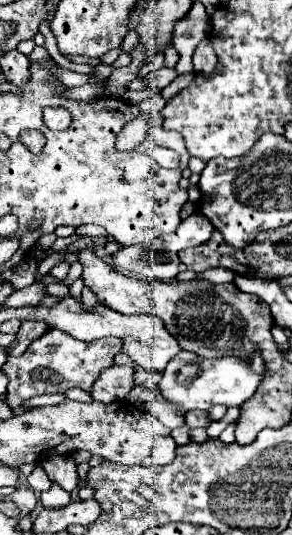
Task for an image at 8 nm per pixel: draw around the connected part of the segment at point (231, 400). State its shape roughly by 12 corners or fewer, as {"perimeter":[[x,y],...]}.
{"perimeter":[[171,359],[157,391],[185,411],[239,407],[265,363]]}

